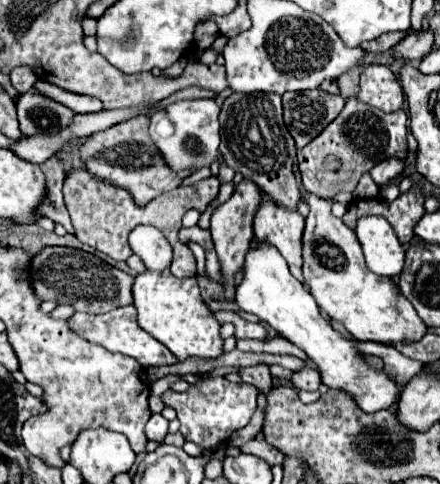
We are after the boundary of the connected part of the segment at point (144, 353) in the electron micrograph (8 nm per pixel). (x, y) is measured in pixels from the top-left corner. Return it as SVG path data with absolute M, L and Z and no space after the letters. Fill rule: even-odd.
M134 305L118 307L118 309L112 309L112 311L104 313L104 315L76 313L76 315L72 315L68 319L68 323L72 325L74 331L78 331L80 335L84 335L88 341L104 345L112 353L122 353L122 355L134 357L142 367L172 365L172 363L176 363L176 359L172 357L172 353L168 353L168 349L164 349L164 345L160 341L156 341L152 335L148 335L144 329L140 329L140 325L136 321L136 307Z

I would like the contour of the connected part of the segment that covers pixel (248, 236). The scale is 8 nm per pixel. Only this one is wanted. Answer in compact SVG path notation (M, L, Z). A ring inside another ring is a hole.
M240 181L234 189L234 195L218 205L212 213L212 221L210 221L210 233L212 233L212 241L214 241L214 249L220 257L220 265L222 265L222 273L224 273L224 299L232 301L234 299L234 273L244 265L244 257L248 253L250 241L254 239L254 231L252 231L252 223L254 223L254 215L262 203L262 195L260 195L260 187L254 181Z

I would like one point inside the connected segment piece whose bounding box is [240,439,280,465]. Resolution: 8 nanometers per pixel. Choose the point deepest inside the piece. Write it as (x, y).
(262, 449)

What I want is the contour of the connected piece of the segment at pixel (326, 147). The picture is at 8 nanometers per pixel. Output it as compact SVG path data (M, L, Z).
M354 97L346 99L340 115L314 141L298 151L298 167L304 189L320 197L330 197L336 191L354 191L358 179L380 161L388 157L406 159L406 121L408 117L402 109L386 113Z

